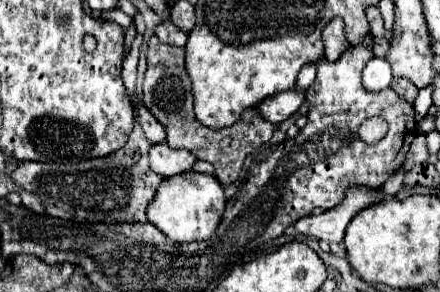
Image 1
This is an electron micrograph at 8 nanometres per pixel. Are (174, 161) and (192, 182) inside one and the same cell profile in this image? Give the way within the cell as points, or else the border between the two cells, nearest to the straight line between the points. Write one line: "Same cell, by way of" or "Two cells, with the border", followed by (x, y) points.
Two cells, with the border (164, 178), (174, 177), (175, 175), (180, 175), (181, 173), (186, 173), (187, 171), (192, 170)

